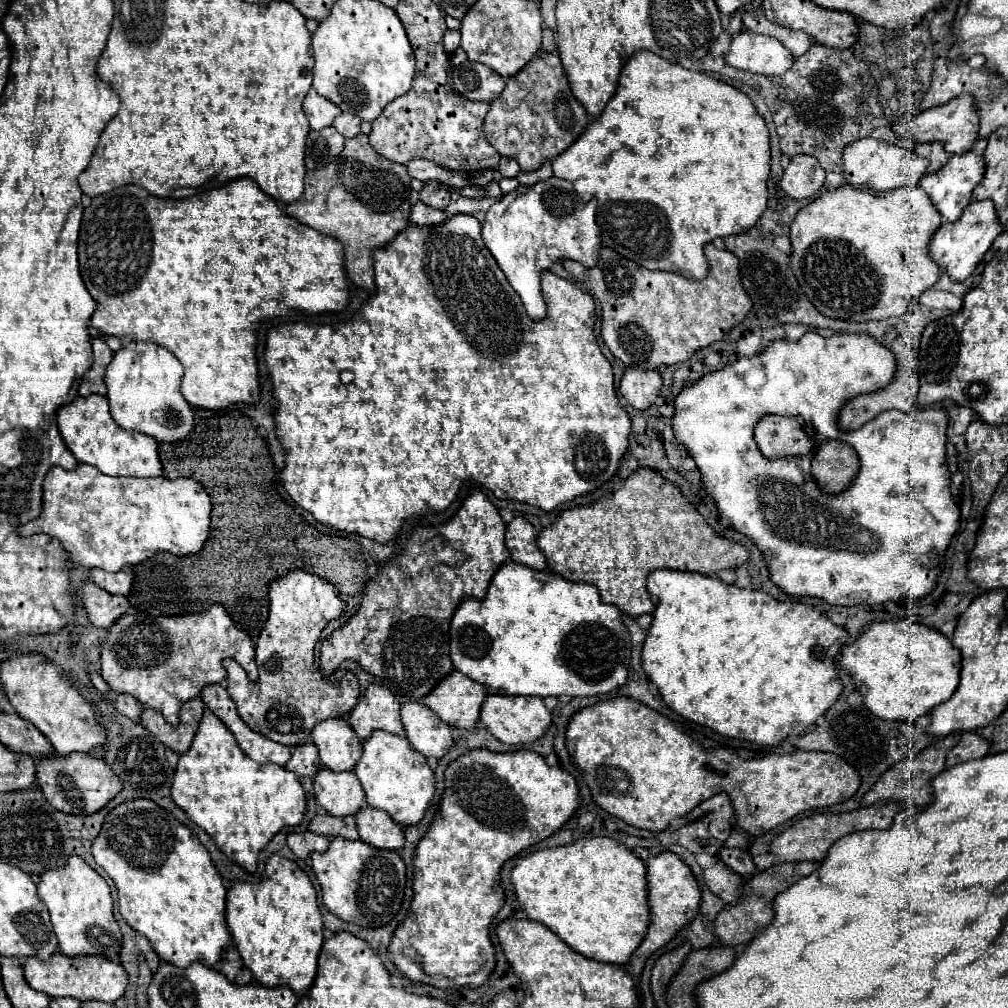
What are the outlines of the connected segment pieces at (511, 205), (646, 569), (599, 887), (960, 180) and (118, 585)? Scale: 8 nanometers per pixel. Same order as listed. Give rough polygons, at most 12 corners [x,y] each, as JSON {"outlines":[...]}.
{"outlines":[[[549,177],[503,195],[483,241],[527,315],[541,273],[595,267],[595,199]],[[651,467],[565,509],[549,569],[631,617],[651,571],[713,577],[749,551]],[[617,839],[541,849],[517,901],[577,953],[629,963],[647,867]],[[953,155],[919,185],[955,221],[985,175],[983,157]],[[91,569],[91,581],[115,595],[129,595],[133,569]]]}

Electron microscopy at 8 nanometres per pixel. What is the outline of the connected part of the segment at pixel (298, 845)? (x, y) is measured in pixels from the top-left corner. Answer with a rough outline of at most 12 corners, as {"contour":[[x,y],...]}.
{"contour":[[311,831],[291,833],[287,845],[299,859],[325,853],[329,839]]}

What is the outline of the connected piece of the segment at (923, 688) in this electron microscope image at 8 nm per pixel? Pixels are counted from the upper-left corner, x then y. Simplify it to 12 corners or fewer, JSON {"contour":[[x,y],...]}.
{"contour":[[873,623],[841,667],[867,709],[917,721],[959,685],[937,629]]}

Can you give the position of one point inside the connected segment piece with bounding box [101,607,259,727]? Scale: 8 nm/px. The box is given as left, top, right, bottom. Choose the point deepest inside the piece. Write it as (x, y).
(163, 664)

